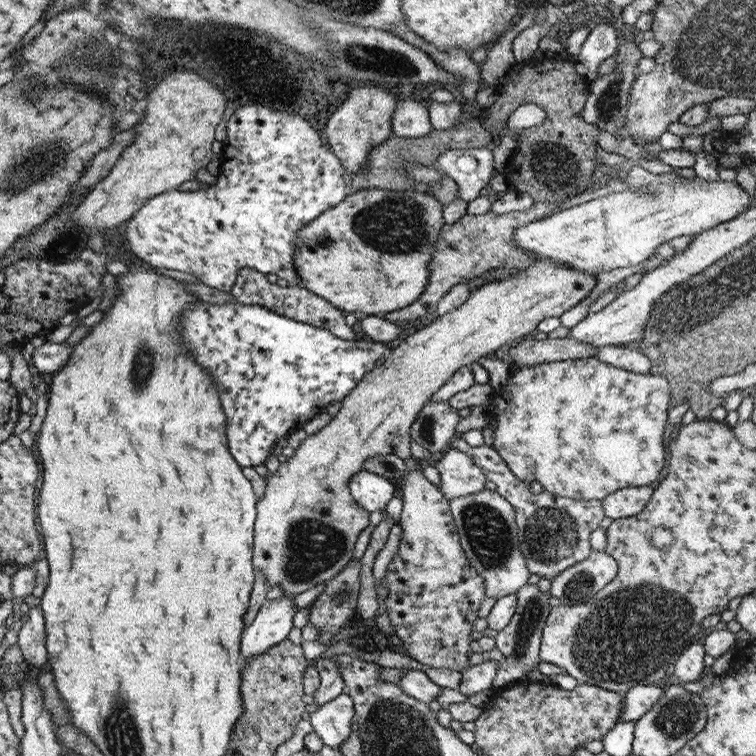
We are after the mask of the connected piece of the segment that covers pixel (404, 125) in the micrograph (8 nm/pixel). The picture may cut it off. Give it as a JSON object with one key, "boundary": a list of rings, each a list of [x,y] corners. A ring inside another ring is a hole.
{"boundary":[[[397,100],[392,114],[392,132],[396,137],[420,137],[434,131],[428,109],[414,100]]]}

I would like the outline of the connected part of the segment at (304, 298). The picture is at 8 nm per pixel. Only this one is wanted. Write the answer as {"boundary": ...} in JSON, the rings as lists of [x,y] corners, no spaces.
{"boundary":[[[244,267],[237,271],[234,286],[229,292],[236,297],[239,303],[258,304],[282,316],[329,330],[334,336],[342,340],[355,340],[357,338],[354,326],[346,324],[346,312],[334,307],[328,300],[312,293],[304,286],[281,287],[277,283],[270,283],[266,275],[261,272],[250,267]]]}

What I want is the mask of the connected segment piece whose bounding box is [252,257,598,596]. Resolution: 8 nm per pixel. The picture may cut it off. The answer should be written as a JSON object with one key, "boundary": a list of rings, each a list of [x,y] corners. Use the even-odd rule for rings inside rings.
{"boundary":[[[550,257],[536,259],[524,271],[516,271],[507,278],[480,286],[458,309],[440,315],[388,351],[384,364],[374,366],[343,398],[342,407],[333,420],[319,432],[308,435],[294,456],[282,462],[278,471],[267,478],[267,491],[257,502],[252,558],[254,572],[262,569],[270,588],[280,585],[284,593],[294,593],[294,596],[340,574],[340,570],[352,561],[358,535],[370,524],[369,512],[358,505],[348,489],[349,479],[362,471],[366,459],[377,452],[394,454],[401,459],[411,457],[412,424],[432,394],[448,381],[454,371],[477,362],[481,356],[497,355],[506,346],[521,341],[536,330],[542,319],[560,317],[584,300],[596,284],[596,273],[578,271],[564,263],[556,263]]]}

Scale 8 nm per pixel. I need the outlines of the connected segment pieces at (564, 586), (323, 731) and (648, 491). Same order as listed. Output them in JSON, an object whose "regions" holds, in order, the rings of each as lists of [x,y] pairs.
{"regions":[[[[591,550],[591,554],[583,562],[569,566],[551,579],[549,594],[558,598],[562,605],[583,605],[616,576],[617,570],[616,560],[612,559],[605,551]]],[[[340,694],[330,702],[307,715],[314,732],[323,744],[338,750],[340,744],[350,736],[355,720],[354,703],[350,695]]],[[[650,486],[627,487],[602,499],[602,509],[605,516],[613,520],[633,517],[648,506],[653,492]]]]}

